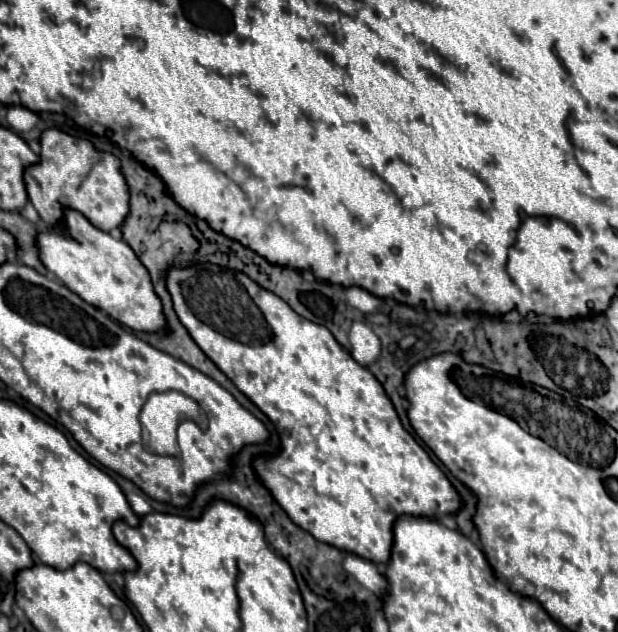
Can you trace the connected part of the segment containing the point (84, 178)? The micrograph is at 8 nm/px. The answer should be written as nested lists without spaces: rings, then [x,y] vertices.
[[[47,129],[41,135],[41,161],[27,169],[27,193],[41,219],[49,227],[59,227],[63,207],[83,213],[97,229],[113,231],[129,215],[129,185],[121,173],[121,163],[111,153],[99,153],[91,141],[71,137],[59,129]]]

